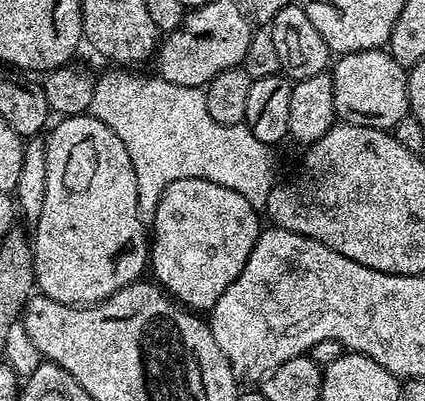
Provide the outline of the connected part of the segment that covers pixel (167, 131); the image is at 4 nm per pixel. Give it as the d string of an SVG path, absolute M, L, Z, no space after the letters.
M131 71L115 72L119 73L98 76L89 113L105 123L105 127L112 129L117 139L125 143L125 151L129 151L129 159L133 159L133 171L137 175L137 203L144 223L154 222L157 203L169 183L194 177L209 179L209 183L221 183L221 187L229 187L229 191L245 195L256 211L265 209L271 188L277 181L275 161L271 158L272 150L261 143L261 139L256 139L246 124L222 125L214 121L209 115L209 107L205 107L205 92L202 88L169 83L158 75L134 77Z

